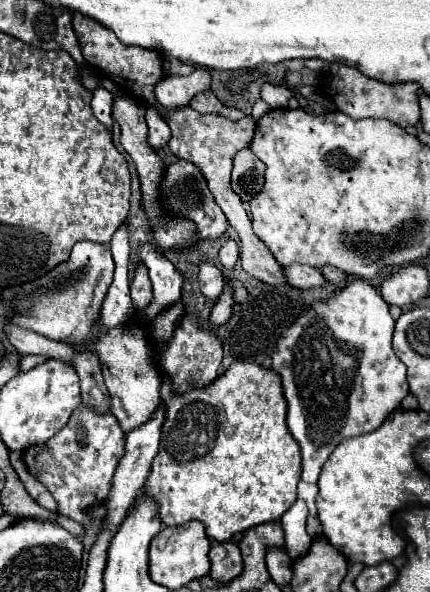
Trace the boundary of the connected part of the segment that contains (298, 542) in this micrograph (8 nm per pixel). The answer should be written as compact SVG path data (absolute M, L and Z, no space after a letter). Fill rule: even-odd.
M296 499L296 503L282 517L282 529L286 535L286 551L292 559L304 557L310 549L312 537L306 533L306 517L308 517L308 507L302 499Z

